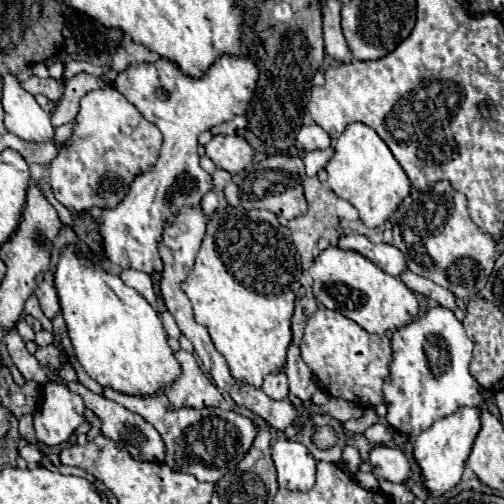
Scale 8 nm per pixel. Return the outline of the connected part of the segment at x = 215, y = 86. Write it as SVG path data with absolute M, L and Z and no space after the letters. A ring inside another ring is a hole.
M254 53L242 57L222 55L198 79L182 73L170 59L140 63L118 73L116 89L120 89L120 93L130 99L130 103L142 113L144 119L156 123L164 135L164 145L152 171L142 173L132 181L124 203L112 211L102 211L104 249L112 265L122 269L134 267L144 273L162 271L164 265L160 263L156 247L160 243L160 231L164 231L164 219L168 219L176 207L184 207L184 203L200 203L204 193L214 187L212 177L198 163L198 135L212 129L214 125L246 113L258 81L258 73L260 69ZM160 91L164 97L158 95Z

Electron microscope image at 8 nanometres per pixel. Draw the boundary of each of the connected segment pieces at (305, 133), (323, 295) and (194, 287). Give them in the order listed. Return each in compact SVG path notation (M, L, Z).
M316 123L312 125L302 125L302 129L296 135L298 145L304 151L314 151L314 149L328 149L330 147L330 135L318 127Z
M330 245L314 259L308 269L312 277L312 293L324 307L342 313L344 317L356 321L368 333L386 333L404 327L418 313L418 299L398 277L384 273L370 259L356 251Z
M220 205L208 221L208 229L200 251L196 253L196 263L182 283L182 291L192 303L196 323L204 325L216 345L224 355L234 379L262 387L262 377L272 371L280 371L286 363L286 351L292 341L290 317L294 311L294 291L292 285L298 281L300 261L296 247L292 243L288 227L280 225L278 217L266 209L246 211L244 207Z

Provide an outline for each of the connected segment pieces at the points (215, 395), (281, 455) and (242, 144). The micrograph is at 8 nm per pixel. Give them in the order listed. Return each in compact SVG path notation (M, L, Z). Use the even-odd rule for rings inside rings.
M184 349L176 351L174 357L180 363L182 373L166 387L166 395L172 399L172 407L218 407L224 397L210 381L210 377L200 369L196 357Z
M290 439L272 445L272 459L278 471L278 485L290 491L310 491L316 483L316 461L310 451Z
M214 135L206 145L206 155L224 171L240 173L252 163L254 149L238 135Z

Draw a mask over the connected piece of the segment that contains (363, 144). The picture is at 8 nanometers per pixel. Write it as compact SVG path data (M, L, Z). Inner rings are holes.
M350 123L336 139L334 155L326 163L326 173L326 183L330 189L338 197L350 201L358 209L362 223L368 227L380 227L384 221L388 221L388 217L402 203L404 195L410 193L408 175L400 163L396 163L392 151L388 151L388 145L378 137L378 133L364 123Z

